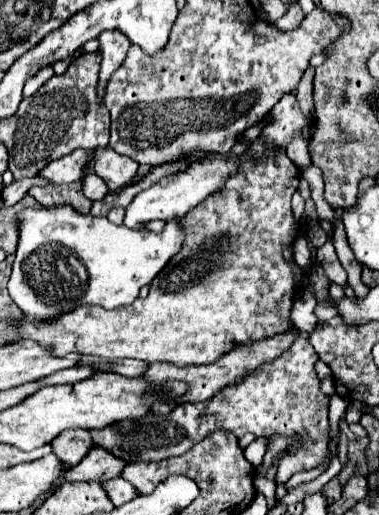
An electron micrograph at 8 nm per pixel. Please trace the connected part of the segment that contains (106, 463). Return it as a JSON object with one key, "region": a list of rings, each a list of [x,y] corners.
{"region":[[[93,448],[77,466],[73,466],[67,474],[67,482],[91,482],[91,480],[109,480],[121,476],[121,470],[127,466],[125,460],[113,456],[105,448]]]}

